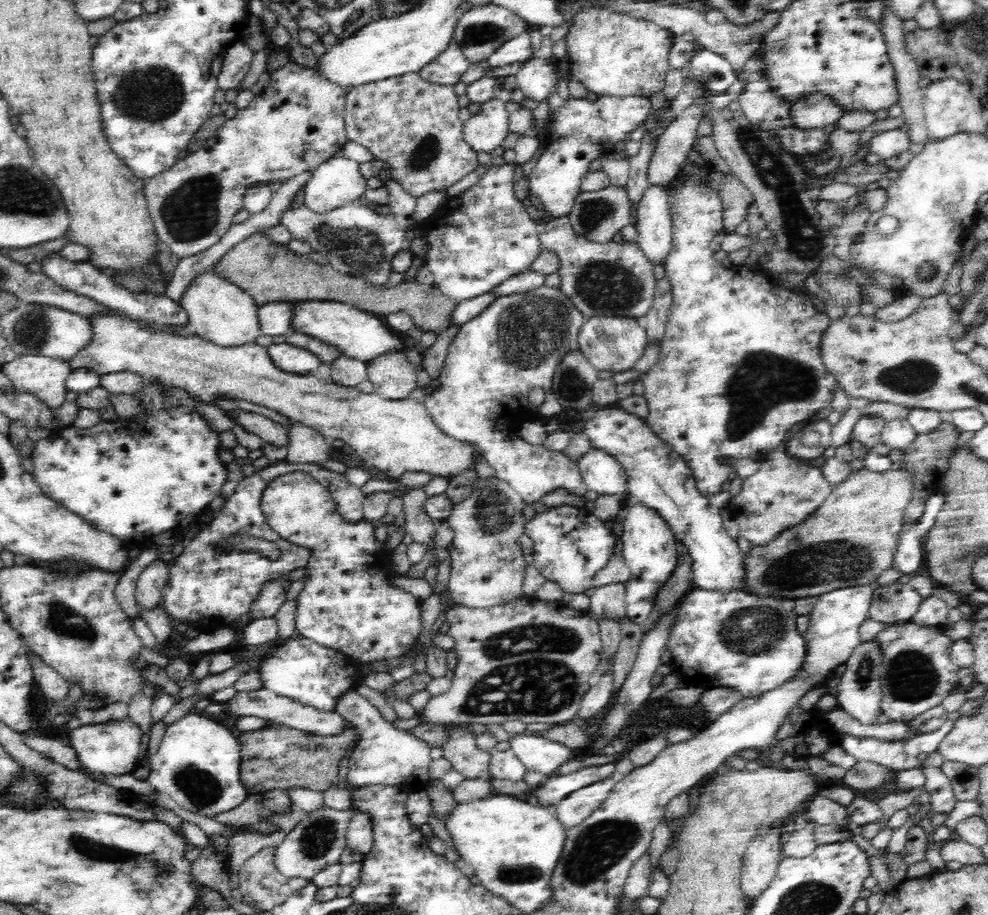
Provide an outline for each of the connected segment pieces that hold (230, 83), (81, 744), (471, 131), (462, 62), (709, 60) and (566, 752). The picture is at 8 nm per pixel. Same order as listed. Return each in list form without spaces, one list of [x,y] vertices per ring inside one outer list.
[[[243,42],[233,43],[223,53],[223,64],[218,74],[218,86],[222,90],[234,90],[242,84],[250,68],[255,52]]]
[[[133,718],[106,724],[82,725],[76,730],[67,732],[68,739],[66,741],[79,760],[81,768],[79,771],[90,778],[97,780],[98,776],[104,776],[104,774],[132,773],[137,764],[141,762],[141,760],[138,760],[138,754],[140,752],[140,739],[143,736],[143,728],[140,728]]]
[[[492,97],[482,109],[463,122],[464,141],[478,152],[491,153],[500,147],[509,134],[509,113],[506,104]]]
[[[452,36],[450,45],[432,62],[419,69],[418,74],[434,85],[452,85],[460,82],[460,76],[470,68],[471,62],[462,54],[458,41]]]
[[[700,49],[690,60],[691,74],[700,81],[704,90],[721,95],[736,81],[736,74],[727,58],[721,54]]]
[[[516,735],[509,740],[512,752],[527,770],[541,772],[547,777],[558,773],[558,768],[571,760],[577,751],[553,740],[535,735]]]

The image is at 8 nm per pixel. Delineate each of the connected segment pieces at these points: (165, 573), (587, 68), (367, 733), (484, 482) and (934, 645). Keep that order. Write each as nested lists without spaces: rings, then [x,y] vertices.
[[[158,557],[142,570],[138,576],[135,590],[135,600],[138,612],[142,608],[152,608],[161,605],[164,587],[168,583],[170,562]]]
[[[586,7],[577,11],[565,35],[569,74],[582,82],[587,90],[598,95],[656,94],[666,86],[666,72],[670,69],[669,52],[675,35],[651,19],[624,13],[612,7]]]
[[[355,690],[346,692],[338,700],[335,711],[351,723],[360,735],[348,760],[347,781],[351,788],[384,785],[398,786],[404,791],[411,792],[420,791],[420,788],[430,784],[428,764],[432,762],[432,756],[428,743],[414,737],[408,730],[396,728],[392,722],[386,722],[378,708]]]
[[[494,475],[486,478],[478,478],[473,483],[472,494],[466,500],[456,503],[448,518],[449,526],[454,531],[452,550],[450,552],[451,571],[449,576],[449,591],[452,605],[467,606],[467,608],[484,609],[496,605],[504,605],[506,602],[515,601],[522,597],[524,574],[526,572],[526,560],[524,551],[518,543],[518,538],[525,534],[527,519],[522,515],[522,509],[527,502],[507,482]]]
[[[910,621],[894,623],[876,634],[874,640],[883,644],[880,708],[890,721],[910,722],[922,712],[940,706],[952,690],[960,687],[960,668],[951,660],[950,654],[953,641],[943,634],[941,627],[920,626]]]

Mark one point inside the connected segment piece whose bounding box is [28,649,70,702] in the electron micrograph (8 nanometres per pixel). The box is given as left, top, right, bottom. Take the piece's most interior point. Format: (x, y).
(54, 688)

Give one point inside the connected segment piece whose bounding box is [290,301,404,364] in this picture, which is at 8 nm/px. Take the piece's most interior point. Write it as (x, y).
(358, 335)

